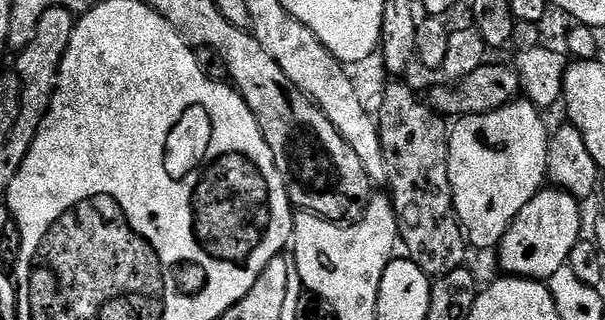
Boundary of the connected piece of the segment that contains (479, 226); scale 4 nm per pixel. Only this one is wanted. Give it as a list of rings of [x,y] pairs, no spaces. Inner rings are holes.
[[[515,100],[496,111],[459,117],[450,130],[448,176],[454,193],[454,211],[468,239],[478,250],[493,251],[516,216],[538,195],[548,182],[551,131],[546,130],[543,111],[528,100]]]

